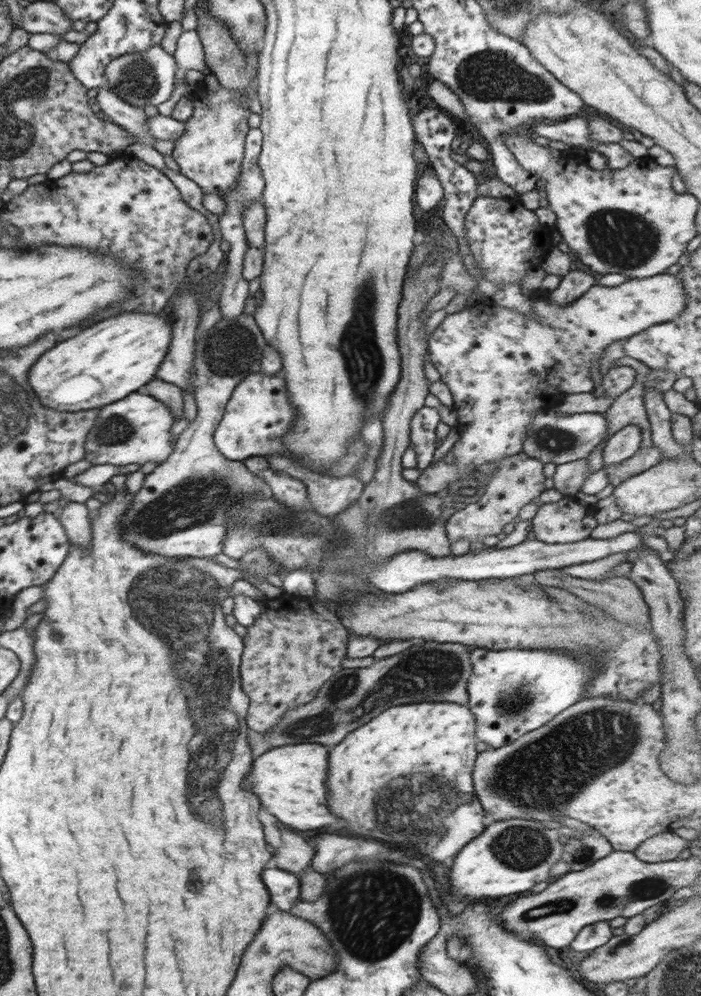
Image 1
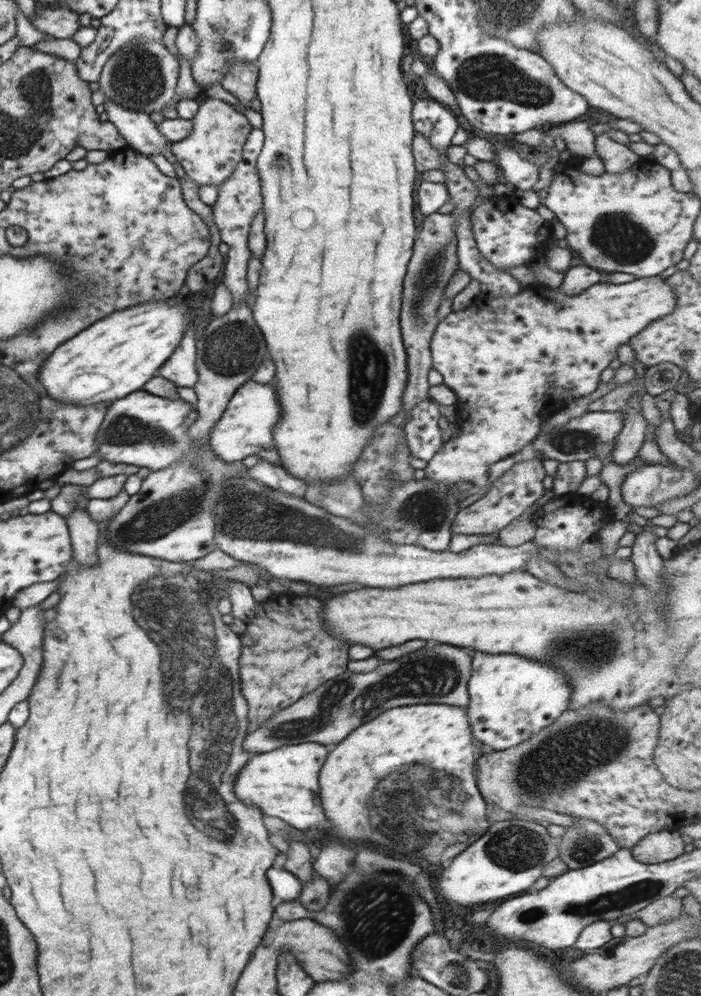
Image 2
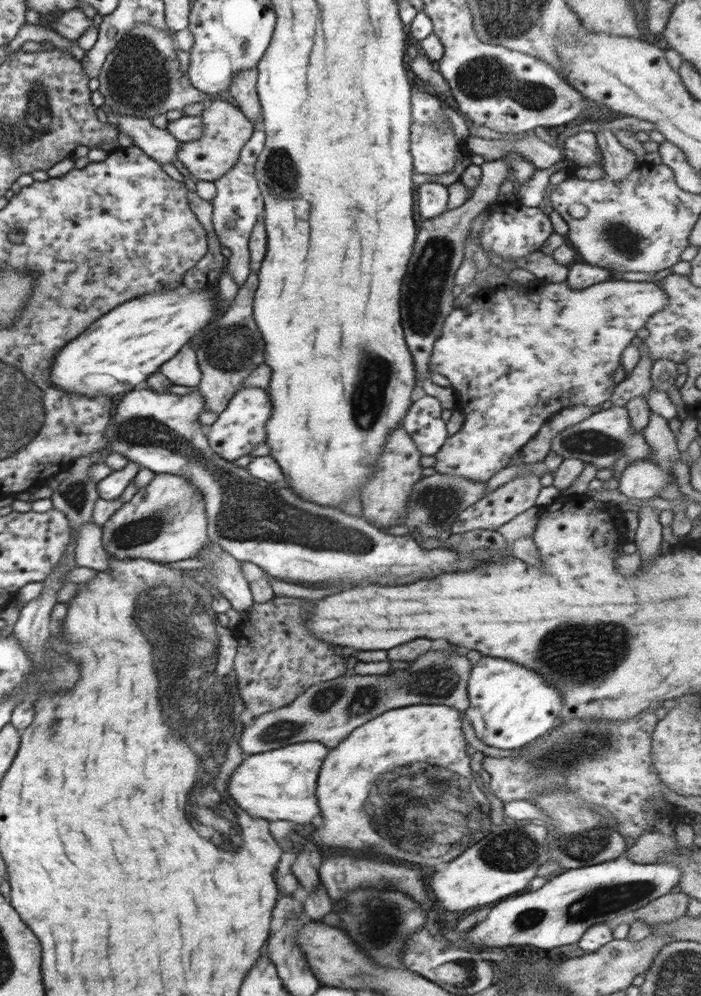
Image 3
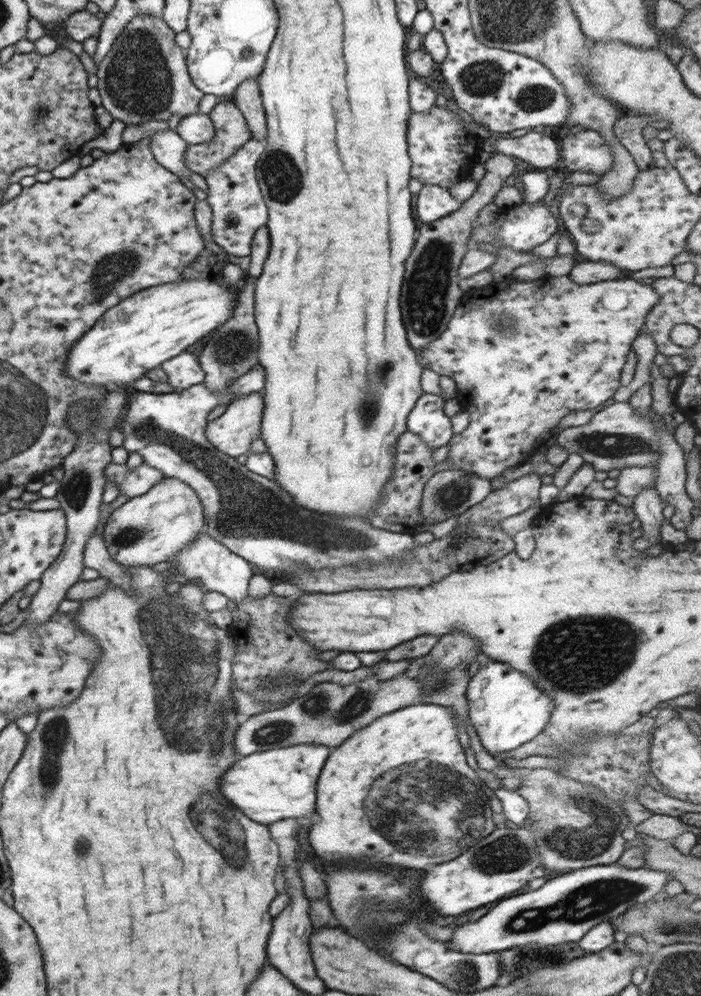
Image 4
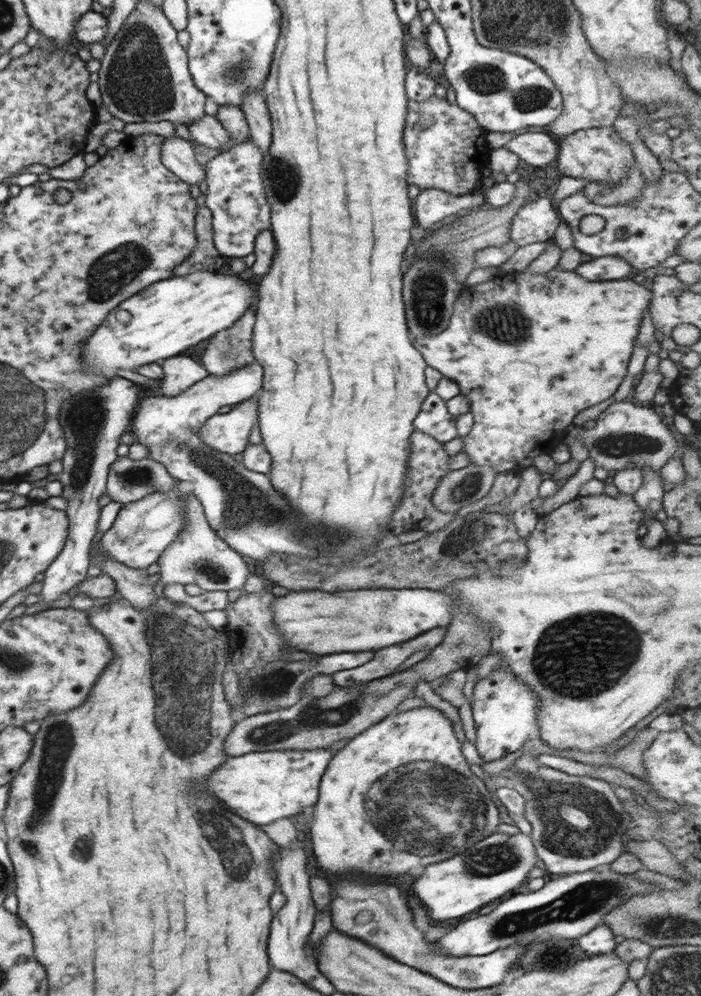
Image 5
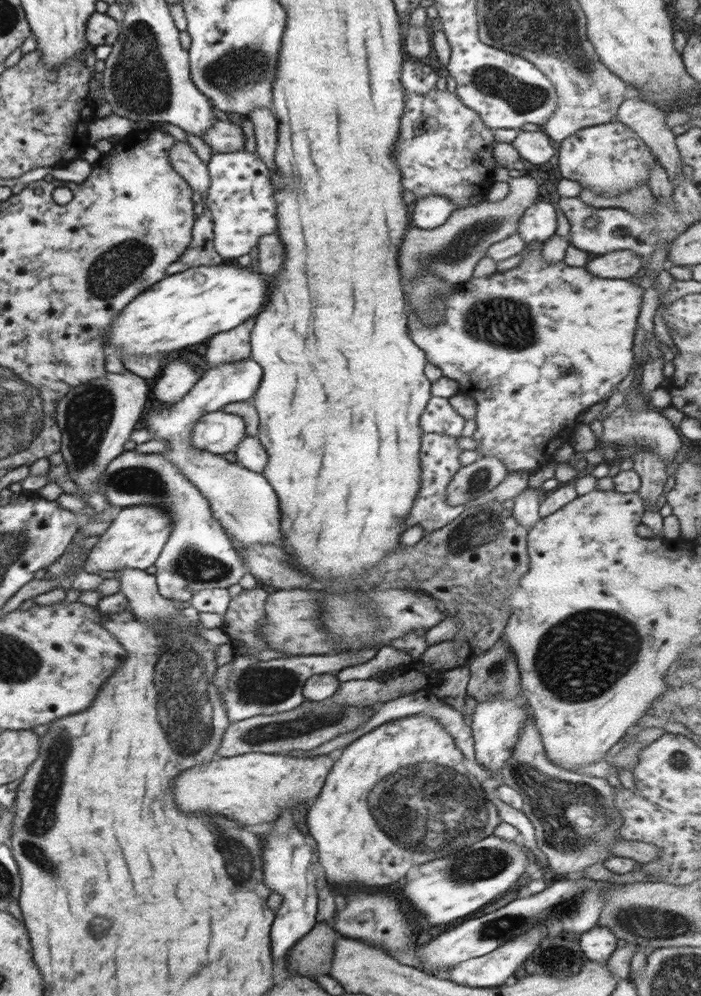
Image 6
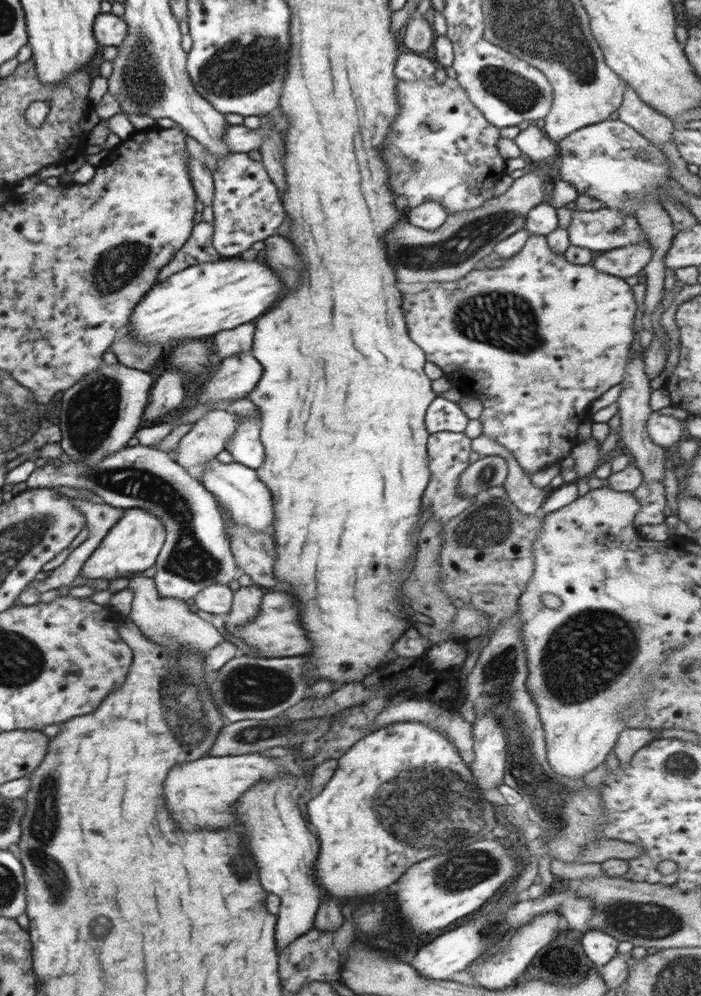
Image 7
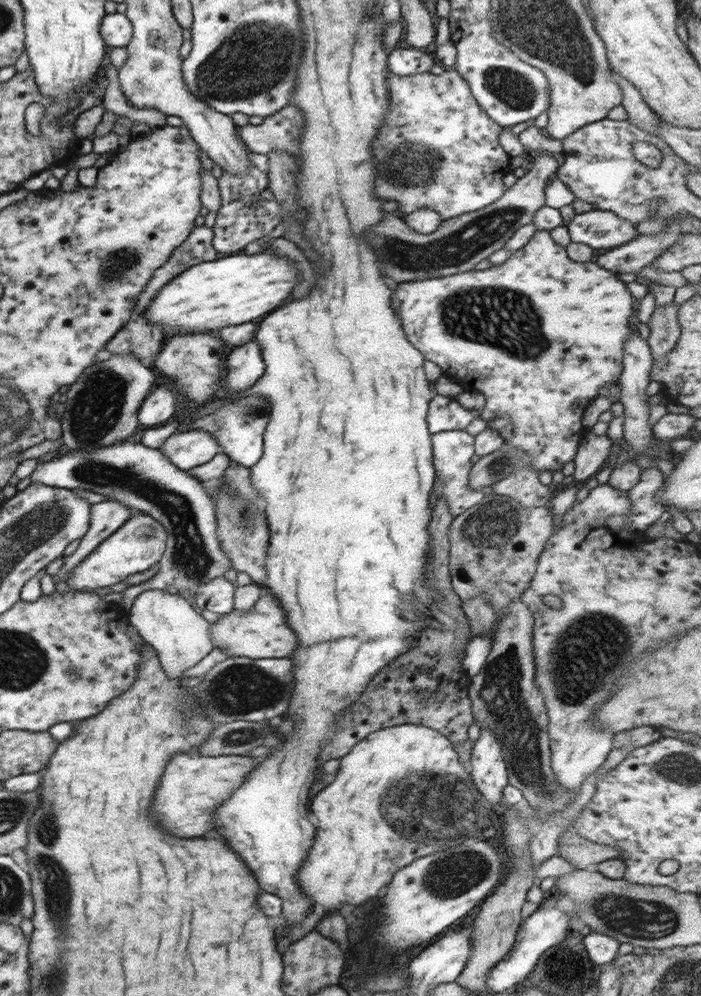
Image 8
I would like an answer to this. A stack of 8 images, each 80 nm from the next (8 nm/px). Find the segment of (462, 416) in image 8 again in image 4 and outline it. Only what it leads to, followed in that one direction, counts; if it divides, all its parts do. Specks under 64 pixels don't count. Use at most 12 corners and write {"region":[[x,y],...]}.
{"region":[[424,393],[407,430],[431,448],[449,444],[450,417],[440,395]]}

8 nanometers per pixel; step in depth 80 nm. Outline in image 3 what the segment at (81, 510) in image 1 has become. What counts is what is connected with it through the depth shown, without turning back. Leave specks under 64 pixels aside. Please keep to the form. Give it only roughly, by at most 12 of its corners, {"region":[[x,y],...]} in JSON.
{"region":[[103,527],[77,528],[76,566],[109,571]]}

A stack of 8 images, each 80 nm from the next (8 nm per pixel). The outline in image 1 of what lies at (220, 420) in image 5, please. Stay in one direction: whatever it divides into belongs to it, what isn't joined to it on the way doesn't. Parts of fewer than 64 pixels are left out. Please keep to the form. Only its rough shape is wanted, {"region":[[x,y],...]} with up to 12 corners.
{"region":[[284,377],[232,391],[213,439],[228,460],[290,458],[296,417]]}

